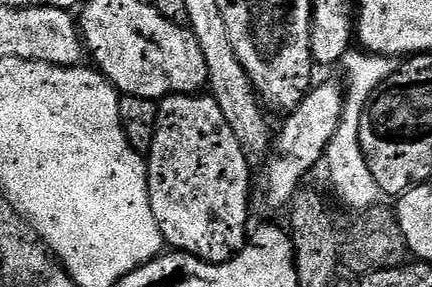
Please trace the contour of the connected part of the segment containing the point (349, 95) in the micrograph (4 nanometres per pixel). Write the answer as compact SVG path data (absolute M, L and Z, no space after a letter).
M349 48L340 57L338 67L343 68L343 112L340 117L340 125L336 134L332 136L324 150L323 164L327 166L329 180L338 198L353 212L360 212L382 201L383 195L378 184L371 176L370 169L366 167L366 160L358 143L358 122L361 119L363 108L370 99L375 88L386 81L389 75L387 68L388 59L384 55L371 54L363 50L355 51Z

